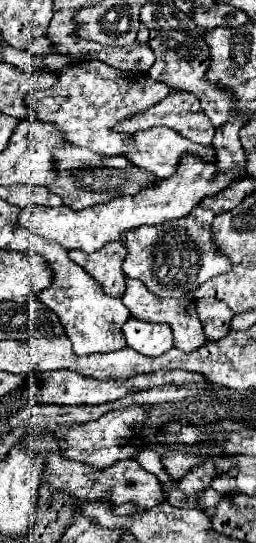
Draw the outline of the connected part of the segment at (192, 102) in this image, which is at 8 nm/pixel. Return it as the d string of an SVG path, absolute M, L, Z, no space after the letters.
M173 91L169 93L163 101L159 101L157 105L149 107L147 111L141 111L141 113L135 113L133 117L125 119L123 123L119 123L115 129L119 133L135 133L139 129L151 129L155 125L163 125L163 127L169 127L169 129L175 129L179 133L183 133L183 137L195 141L195 143L201 143L201 145L211 145L213 141L213 125L209 121L209 117L205 115L205 111L201 109L201 103L199 99L193 95L193 93L185 93L185 91Z

